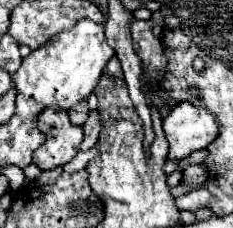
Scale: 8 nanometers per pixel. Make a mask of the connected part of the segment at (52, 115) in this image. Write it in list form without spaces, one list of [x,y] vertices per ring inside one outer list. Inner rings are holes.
[[[44,109],[38,115],[38,129],[44,133],[46,141],[34,151],[32,161],[44,171],[68,163],[78,153],[78,145],[84,139],[82,125],[74,125],[64,109]]]

